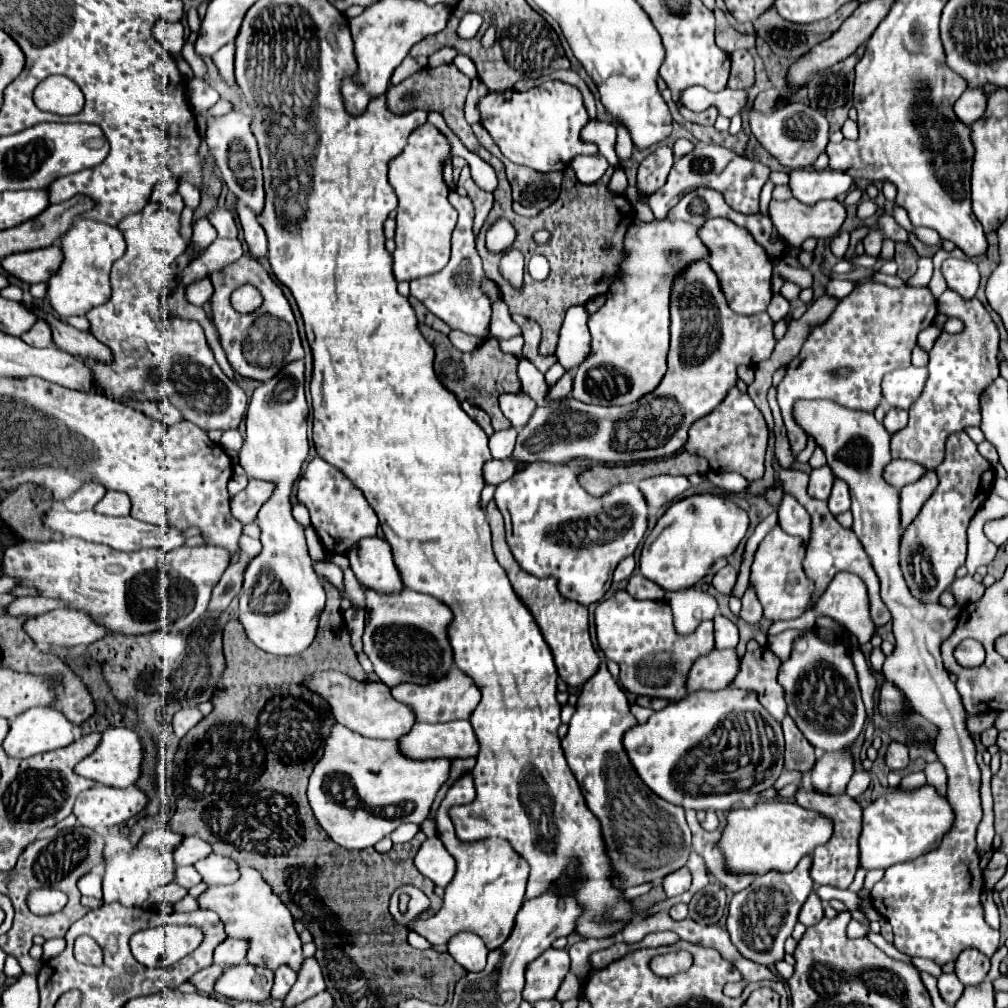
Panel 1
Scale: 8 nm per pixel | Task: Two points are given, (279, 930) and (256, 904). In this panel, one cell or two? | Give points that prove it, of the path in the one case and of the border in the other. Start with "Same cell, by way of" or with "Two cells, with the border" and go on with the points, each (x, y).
Same cell, by way of (270, 917)

